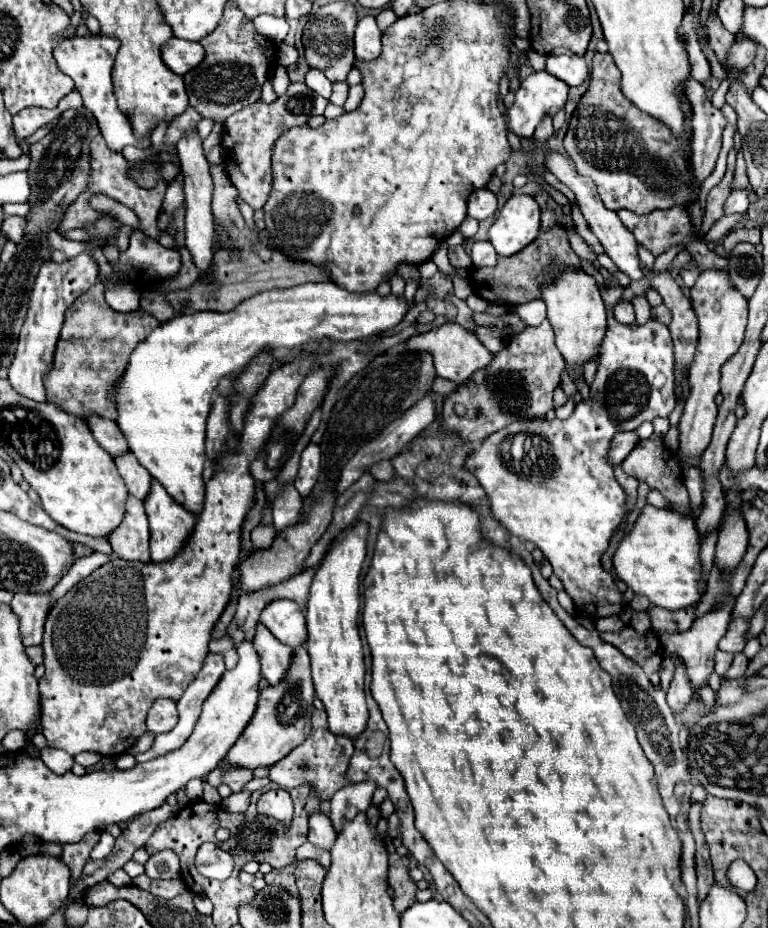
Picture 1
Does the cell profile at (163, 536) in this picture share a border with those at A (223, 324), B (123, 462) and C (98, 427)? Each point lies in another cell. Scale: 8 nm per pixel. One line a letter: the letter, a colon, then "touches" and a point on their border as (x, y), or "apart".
A: touches (173, 496)
B: touches (149, 488)
C: apart

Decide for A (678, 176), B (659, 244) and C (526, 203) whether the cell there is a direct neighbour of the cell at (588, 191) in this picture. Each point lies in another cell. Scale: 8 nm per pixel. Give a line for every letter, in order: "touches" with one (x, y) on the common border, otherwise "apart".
A: touches (593, 181)
B: touches (627, 228)
C: apart

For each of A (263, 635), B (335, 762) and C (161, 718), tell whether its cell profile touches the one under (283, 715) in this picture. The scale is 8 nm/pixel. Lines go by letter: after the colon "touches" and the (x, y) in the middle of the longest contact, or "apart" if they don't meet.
A: touches (286, 671)
B: touches (300, 743)
C: apart

